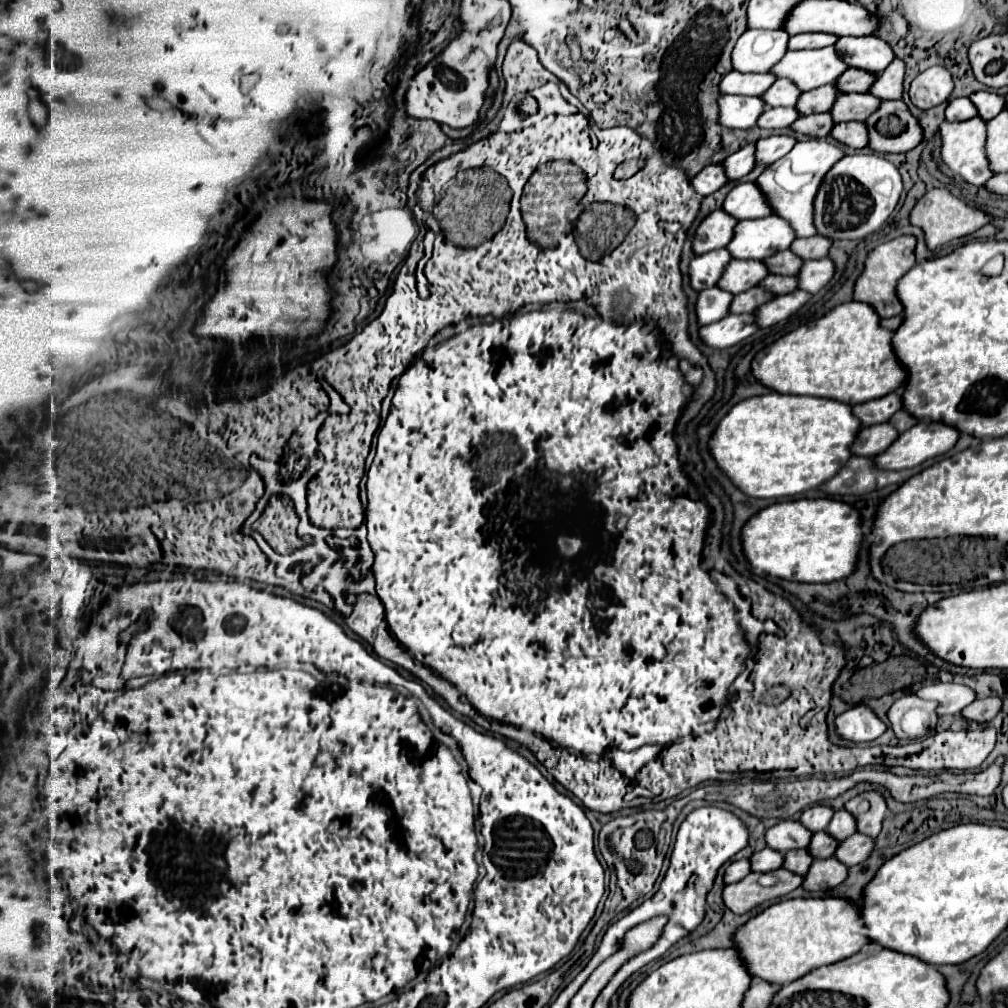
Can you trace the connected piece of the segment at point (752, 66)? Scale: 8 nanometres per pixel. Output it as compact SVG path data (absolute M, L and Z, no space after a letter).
M747 30L739 36L731 66L737 72L765 72L787 52L789 34L783 30Z

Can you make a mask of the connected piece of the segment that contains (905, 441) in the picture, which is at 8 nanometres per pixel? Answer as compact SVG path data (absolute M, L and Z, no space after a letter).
M921 420L909 430L901 432L889 450L875 456L873 464L879 470L905 470L919 466L921 462L945 454L959 440L959 434L941 422Z

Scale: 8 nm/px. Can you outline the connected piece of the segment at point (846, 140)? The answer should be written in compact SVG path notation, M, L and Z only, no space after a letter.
M841 122L835 124L829 132L831 138L835 138L837 142L851 146L851 148L865 148L867 142L867 130L863 122Z

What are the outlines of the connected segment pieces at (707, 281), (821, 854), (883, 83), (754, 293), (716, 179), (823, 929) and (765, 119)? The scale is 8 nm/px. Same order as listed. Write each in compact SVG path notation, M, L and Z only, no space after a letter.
M725 248L713 250L701 256L695 256L689 262L689 280L693 290L703 290L705 286L713 286L717 278L721 278L721 270L729 264L729 252Z
M817 832L817 834L813 834L813 838L807 846L807 852L813 858L831 858L835 846L837 846L835 838L831 838L827 832Z
M895 58L881 74L877 74L873 86L869 88L869 94L881 100L899 100L903 92L903 76L905 64L899 58Z
M749 288L749 290L733 296L733 300L729 304L729 314L753 312L761 302L767 302L767 298L773 298L773 294L769 294L761 288Z
M705 166L699 174L691 178L691 186L699 196L709 196L717 192L723 184L727 184L727 178L719 166Z
M797 898L797 900L783 900L779 904L773 904L765 908L761 914L749 918L743 926L739 926L733 932L733 942L739 958L743 960L745 968L753 978L761 978L769 984L789 984L801 974L807 974L809 970L817 966L827 966L839 960L845 960L853 956L861 946L869 944L865 926L861 924L859 906L855 902L843 900L843 898Z
M777 108L777 110L765 110L765 114L761 114L757 118L757 128L787 128L789 124L793 124L799 118L797 110L793 108Z

